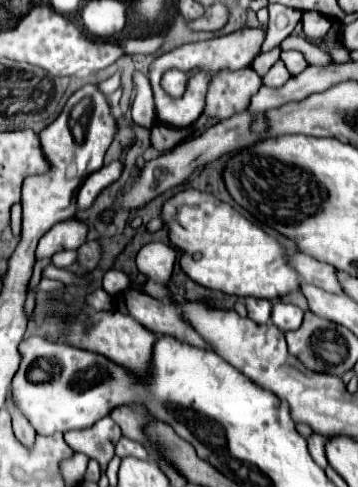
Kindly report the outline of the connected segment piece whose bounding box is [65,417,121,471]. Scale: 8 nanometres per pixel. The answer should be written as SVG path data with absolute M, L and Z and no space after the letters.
M103 417L99 419L93 427L89 429L79 429L79 431L67 431L65 433L65 443L79 453L85 453L89 459L95 459L101 463L103 471L111 457L115 455L115 443L121 439L121 427L111 419Z

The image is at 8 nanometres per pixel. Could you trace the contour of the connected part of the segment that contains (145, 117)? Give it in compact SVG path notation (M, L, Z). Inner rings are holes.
M137 71L133 73L133 83L136 95L131 105L132 120L147 129L150 129L156 119L154 97L148 77Z

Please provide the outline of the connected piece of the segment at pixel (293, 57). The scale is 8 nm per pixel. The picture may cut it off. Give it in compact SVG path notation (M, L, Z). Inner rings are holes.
M283 51L281 60L287 65L291 75L299 75L307 67L307 61L305 61L305 57L299 51Z

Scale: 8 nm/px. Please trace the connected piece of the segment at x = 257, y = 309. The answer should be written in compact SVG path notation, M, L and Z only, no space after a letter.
M249 297L245 303L247 303L249 317L251 317L255 323L267 323L267 321L269 321L269 317L271 317L271 307L273 307L271 301Z

